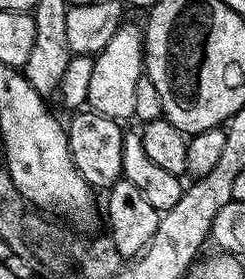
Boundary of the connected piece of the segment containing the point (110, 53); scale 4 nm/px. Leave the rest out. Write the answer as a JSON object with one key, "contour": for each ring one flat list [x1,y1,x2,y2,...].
{"contour":[[122,24,115,35,111,35,111,43,103,47,101,53,94,56,91,83,88,84,87,105,92,112,107,115,107,119,125,123,133,117,135,111,135,87,139,87,139,79,143,75,143,29,140,24]]}

